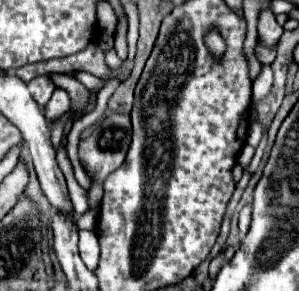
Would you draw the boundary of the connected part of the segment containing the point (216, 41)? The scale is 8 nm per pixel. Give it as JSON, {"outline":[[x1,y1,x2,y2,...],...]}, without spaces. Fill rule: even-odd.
{"outline":[[211,28,211,30,207,32,205,44,207,44,207,48,213,52,213,58,215,58,215,60,221,60,221,58,223,58,223,52,225,52,225,40,221,38,221,34,219,34,217,28]]}

